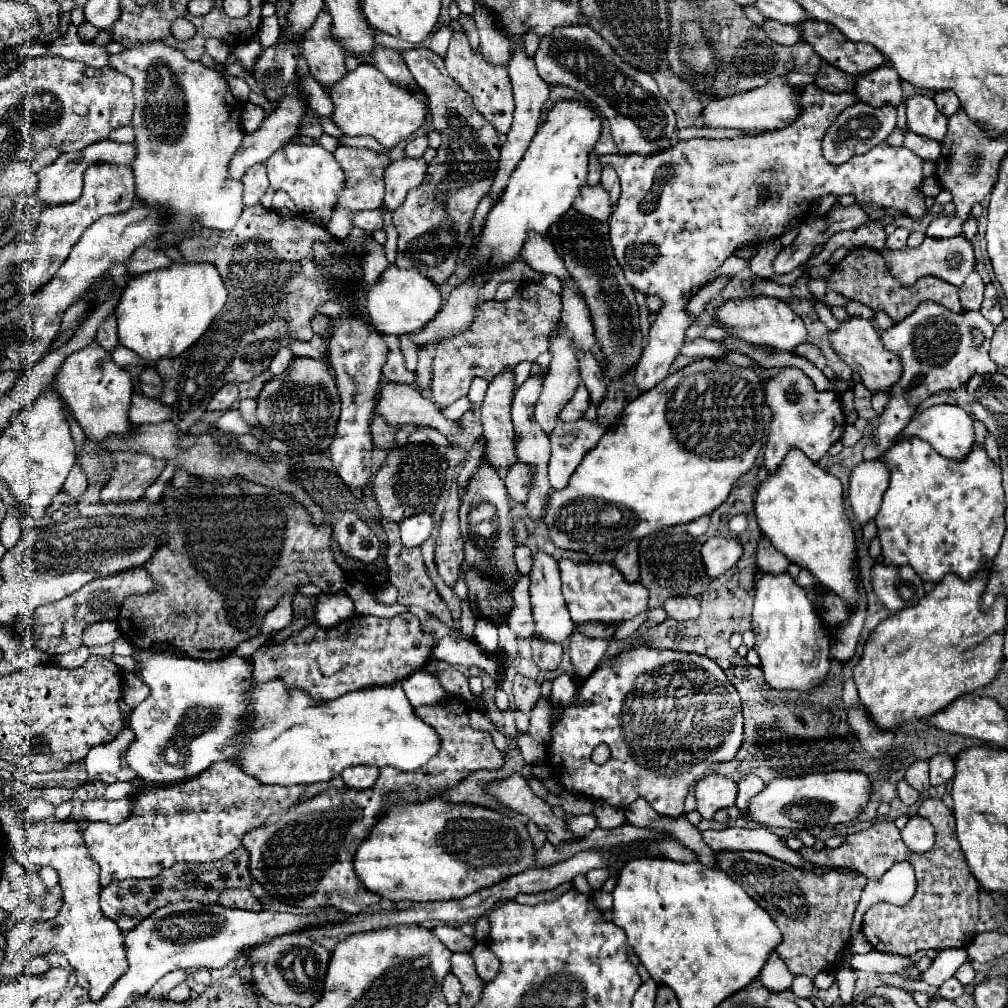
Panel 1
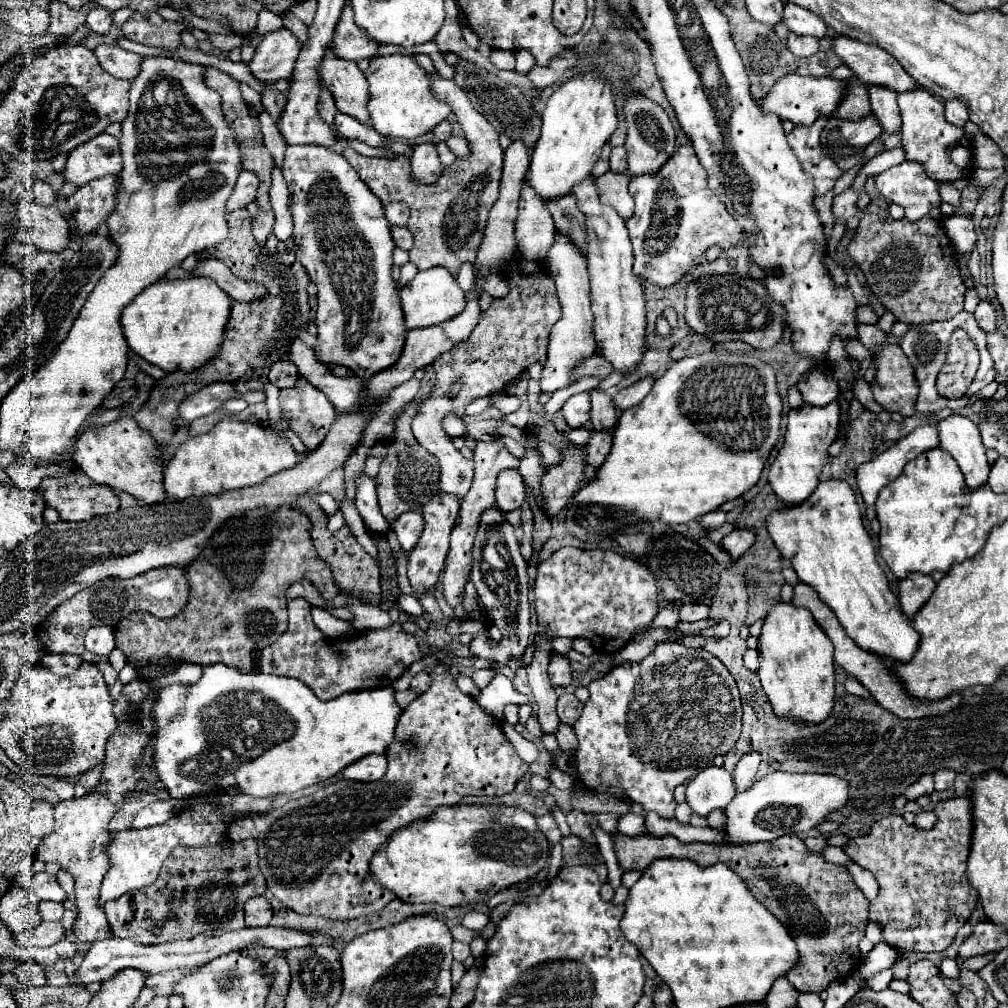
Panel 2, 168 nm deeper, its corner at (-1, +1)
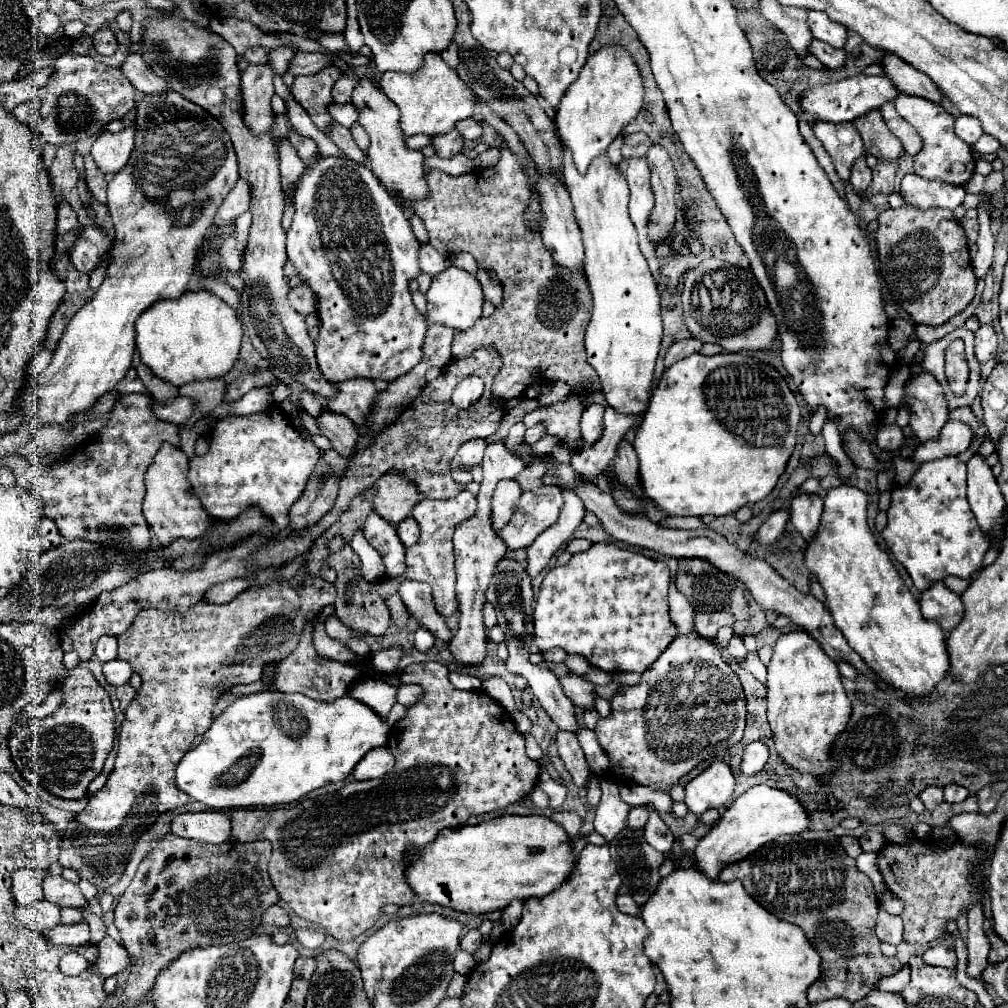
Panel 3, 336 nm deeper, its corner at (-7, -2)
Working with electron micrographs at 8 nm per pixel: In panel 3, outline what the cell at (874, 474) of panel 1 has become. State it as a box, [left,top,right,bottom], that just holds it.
[911,421,975,463]

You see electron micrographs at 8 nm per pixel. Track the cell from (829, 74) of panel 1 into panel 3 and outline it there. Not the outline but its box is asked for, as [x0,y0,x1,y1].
[855,111,905,161]

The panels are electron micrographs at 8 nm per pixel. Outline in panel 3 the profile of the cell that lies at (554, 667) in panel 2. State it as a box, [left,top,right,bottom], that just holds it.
[561,675,595,711]

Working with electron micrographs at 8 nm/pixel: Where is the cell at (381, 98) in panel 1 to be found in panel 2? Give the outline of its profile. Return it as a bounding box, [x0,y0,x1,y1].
[365,54,451,140]

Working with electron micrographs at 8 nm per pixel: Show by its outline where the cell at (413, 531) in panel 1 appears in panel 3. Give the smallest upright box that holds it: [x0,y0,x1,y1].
[395,517,419,547]

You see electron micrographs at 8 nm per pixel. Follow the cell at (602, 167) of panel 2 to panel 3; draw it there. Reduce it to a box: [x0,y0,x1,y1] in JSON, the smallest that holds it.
[607,137,623,165]

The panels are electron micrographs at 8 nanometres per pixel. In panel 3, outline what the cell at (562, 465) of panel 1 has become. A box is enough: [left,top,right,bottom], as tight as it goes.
[497,485,563,551]

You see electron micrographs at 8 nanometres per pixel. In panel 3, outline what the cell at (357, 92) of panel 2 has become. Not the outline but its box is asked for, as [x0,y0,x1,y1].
[351,77,429,203]

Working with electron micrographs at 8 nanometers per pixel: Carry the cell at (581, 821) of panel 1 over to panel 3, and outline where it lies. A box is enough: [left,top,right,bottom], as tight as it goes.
[627,807,649,829]

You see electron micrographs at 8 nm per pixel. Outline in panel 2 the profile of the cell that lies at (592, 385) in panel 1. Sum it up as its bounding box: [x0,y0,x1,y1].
[591,388,617,428]

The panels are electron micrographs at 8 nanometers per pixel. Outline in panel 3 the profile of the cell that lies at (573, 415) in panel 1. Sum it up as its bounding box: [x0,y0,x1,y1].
[581,403,605,445]

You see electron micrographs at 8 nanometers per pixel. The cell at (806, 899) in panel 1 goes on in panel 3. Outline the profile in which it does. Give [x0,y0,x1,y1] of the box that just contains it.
[719,831,903,1003]

